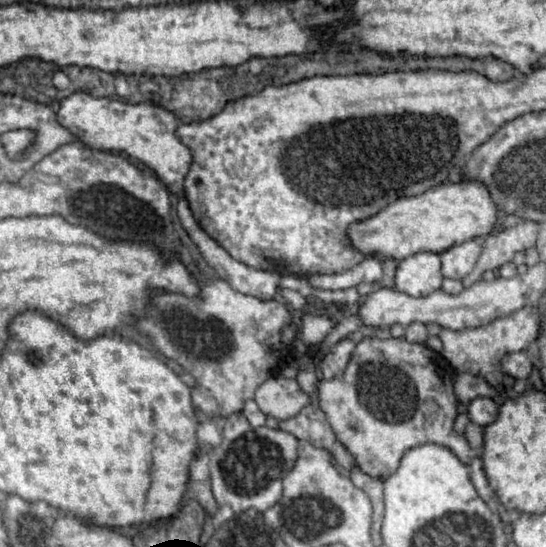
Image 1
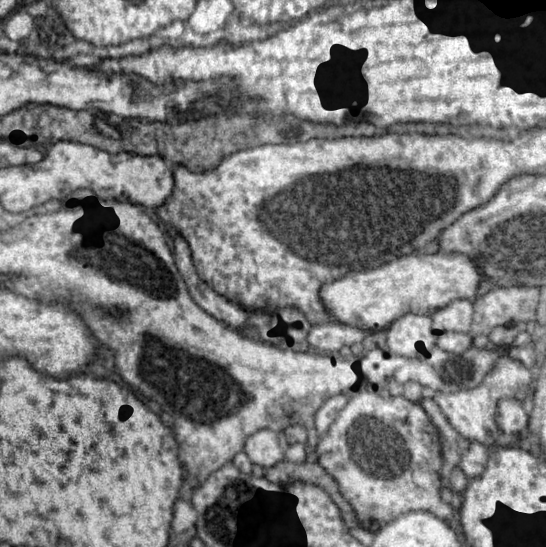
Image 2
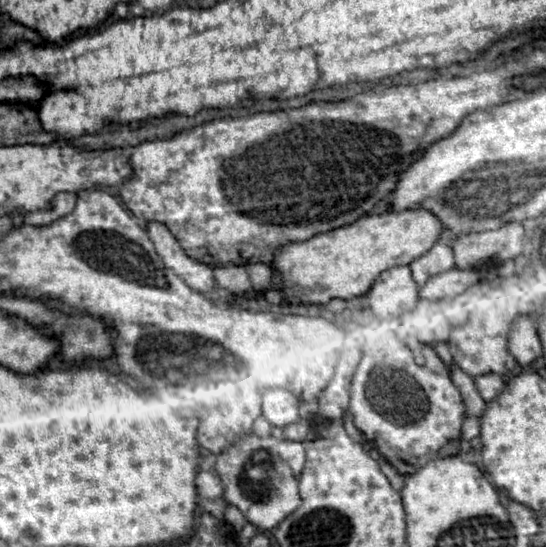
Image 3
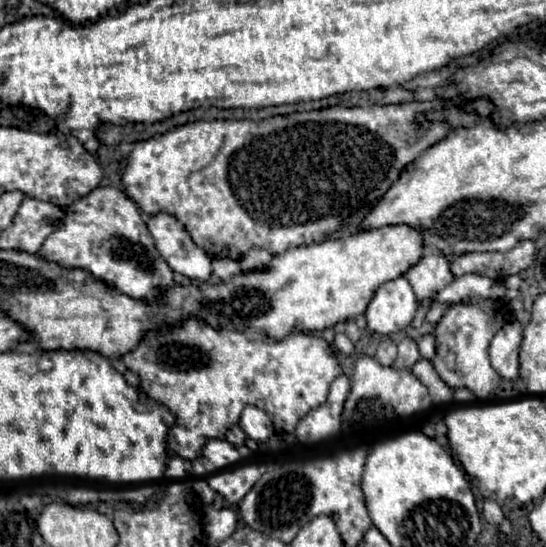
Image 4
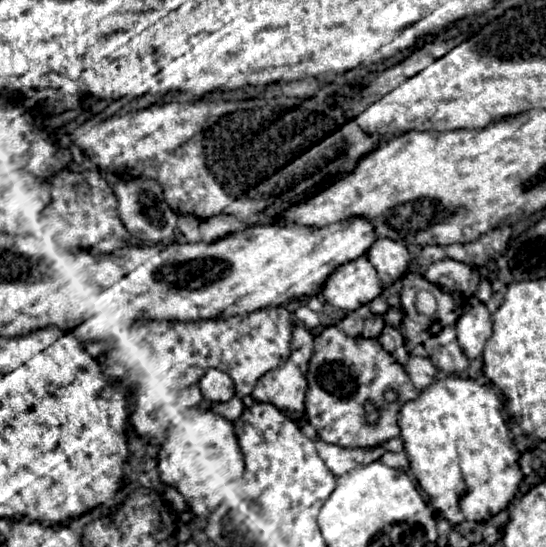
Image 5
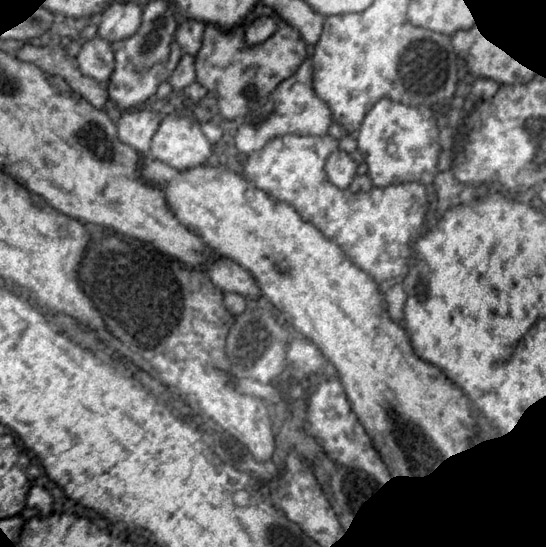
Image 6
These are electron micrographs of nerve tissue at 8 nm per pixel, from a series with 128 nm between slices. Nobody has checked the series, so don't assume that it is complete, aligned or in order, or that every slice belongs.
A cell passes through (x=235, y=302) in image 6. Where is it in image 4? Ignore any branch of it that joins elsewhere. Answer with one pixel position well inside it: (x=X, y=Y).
(x=225, y=268)

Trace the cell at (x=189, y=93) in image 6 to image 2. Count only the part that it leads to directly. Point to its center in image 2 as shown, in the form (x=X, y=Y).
(x=413, y=392)

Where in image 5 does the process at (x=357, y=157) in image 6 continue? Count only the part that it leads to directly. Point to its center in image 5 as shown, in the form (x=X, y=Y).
(x=231, y=410)

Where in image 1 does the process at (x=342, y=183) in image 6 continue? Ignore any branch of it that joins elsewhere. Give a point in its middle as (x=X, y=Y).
(x=278, y=397)

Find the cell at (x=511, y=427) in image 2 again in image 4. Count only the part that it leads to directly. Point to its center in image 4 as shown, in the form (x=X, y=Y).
(x=505, y=347)

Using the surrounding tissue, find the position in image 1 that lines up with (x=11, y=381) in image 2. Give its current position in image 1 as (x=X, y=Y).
(x=15, y=335)

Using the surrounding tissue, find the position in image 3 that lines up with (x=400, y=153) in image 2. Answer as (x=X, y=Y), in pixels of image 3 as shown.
(x=364, y=109)

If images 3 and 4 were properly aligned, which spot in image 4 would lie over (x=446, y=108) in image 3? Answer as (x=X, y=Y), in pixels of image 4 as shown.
(x=461, y=119)

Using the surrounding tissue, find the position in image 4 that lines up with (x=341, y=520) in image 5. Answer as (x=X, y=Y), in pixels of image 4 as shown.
(x=375, y=489)

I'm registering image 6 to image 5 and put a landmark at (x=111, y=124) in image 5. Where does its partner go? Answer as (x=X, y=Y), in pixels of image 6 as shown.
(x=220, y=420)

